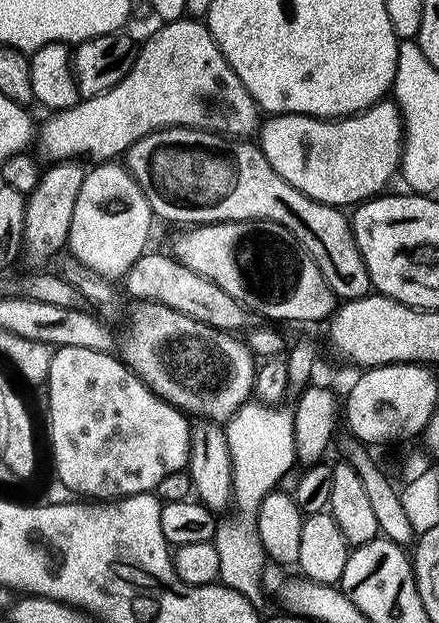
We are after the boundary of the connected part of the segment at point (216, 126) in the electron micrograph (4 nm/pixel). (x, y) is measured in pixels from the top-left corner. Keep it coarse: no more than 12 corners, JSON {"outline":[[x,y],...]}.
{"outline":[[208,25],[140,43],[115,88],[40,123],[46,163],[168,126],[234,140],[262,111]]}

